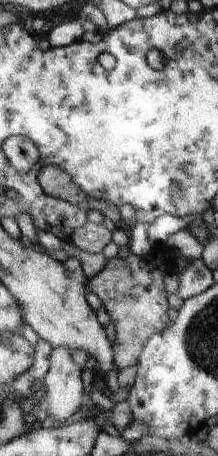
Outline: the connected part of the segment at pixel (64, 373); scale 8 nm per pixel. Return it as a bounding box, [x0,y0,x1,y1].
[45,348,85,421]

